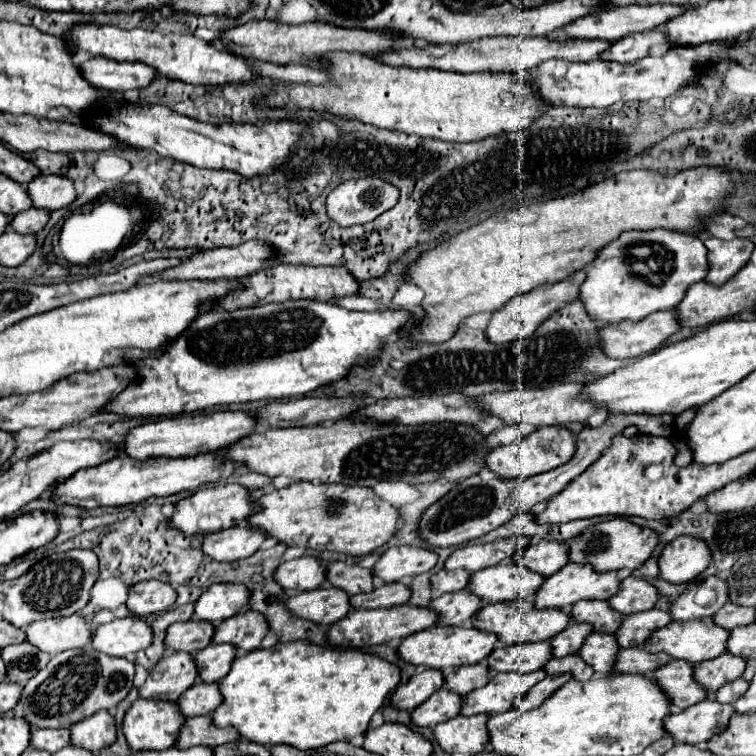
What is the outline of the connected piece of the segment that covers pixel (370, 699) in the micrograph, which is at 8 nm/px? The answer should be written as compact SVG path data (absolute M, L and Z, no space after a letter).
M277 643L271 649L257 649L237 657L231 671L219 681L223 703L211 713L215 727L235 727L237 733L261 745L293 745L297 749L317 749L331 741L349 741L363 735L377 709L401 681L399 667L357 649L315 647L301 643Z

